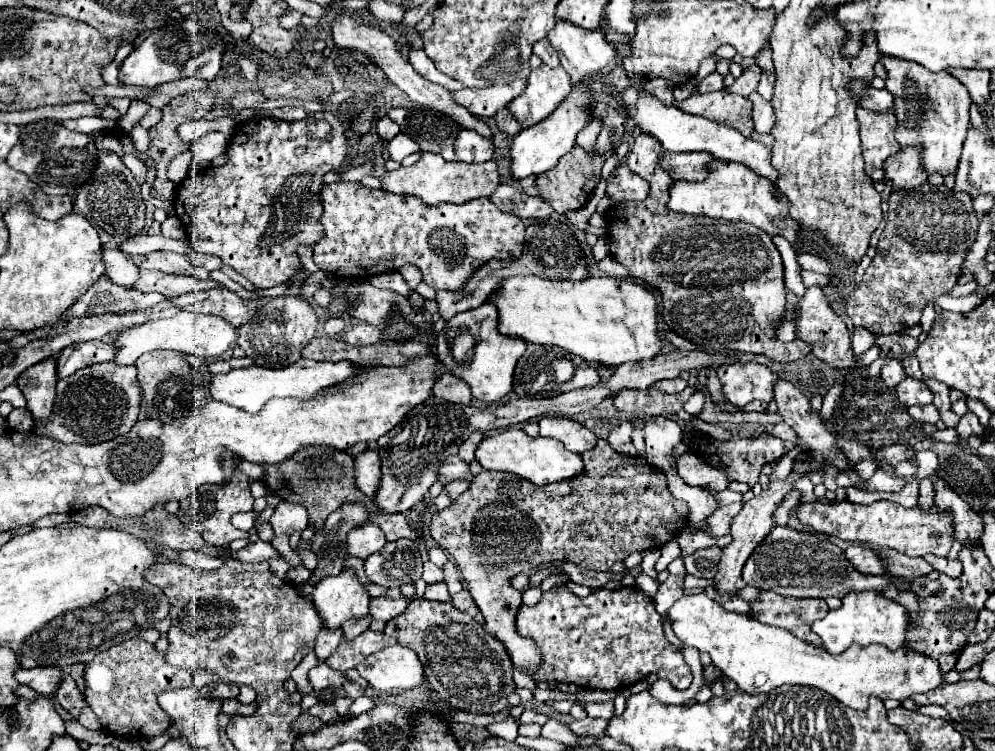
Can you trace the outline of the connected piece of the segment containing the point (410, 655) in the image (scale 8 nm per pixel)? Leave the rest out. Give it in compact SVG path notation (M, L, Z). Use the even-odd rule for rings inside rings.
M400 644L368 656L368 660L356 666L356 670L380 692L410 690L426 680L418 654Z

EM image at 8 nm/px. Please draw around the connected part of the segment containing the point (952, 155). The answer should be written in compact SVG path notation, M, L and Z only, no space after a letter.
M882 56L888 78L886 90L894 96L894 114L898 120L896 140L900 146L922 146L922 170L926 174L948 176L958 168L964 136L970 124L968 108L970 96L968 90L946 70L928 72L920 64L912 64L906 60L892 60Z

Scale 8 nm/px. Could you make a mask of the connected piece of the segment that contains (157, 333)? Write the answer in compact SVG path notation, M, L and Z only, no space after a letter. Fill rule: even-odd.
M178 312L172 318L144 322L140 326L122 330L114 340L114 362L116 364L134 364L142 354L152 350L174 350L182 354L194 354L202 358L214 358L232 348L236 342L236 328L232 328L226 320L220 320L218 316L206 316L206 314L192 314L192 312Z

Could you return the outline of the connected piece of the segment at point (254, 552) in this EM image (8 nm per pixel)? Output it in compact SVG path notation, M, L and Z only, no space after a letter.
M250 542L246 548L242 550L228 550L228 556L226 558L232 558L232 560L240 560L240 562L264 562L268 558L278 558L278 550L270 544L270 542Z

